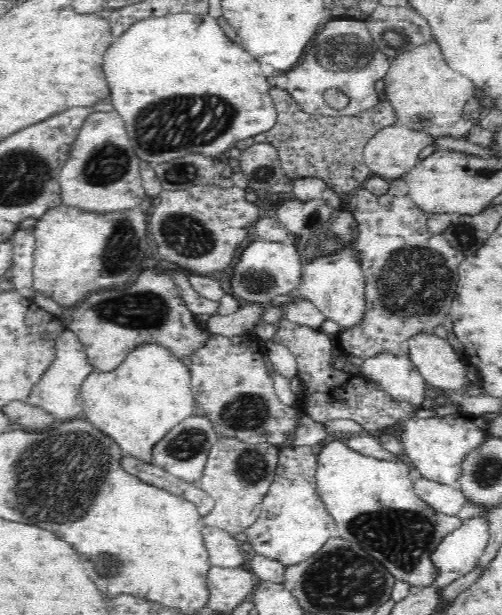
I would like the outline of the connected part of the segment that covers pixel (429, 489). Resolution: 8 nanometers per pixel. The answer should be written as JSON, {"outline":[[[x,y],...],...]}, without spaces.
{"outline":[[[424,476],[414,481],[413,490],[430,507],[446,515],[457,515],[466,501],[465,493],[457,485],[440,483]]]}

